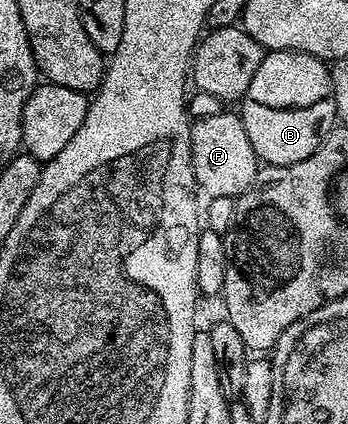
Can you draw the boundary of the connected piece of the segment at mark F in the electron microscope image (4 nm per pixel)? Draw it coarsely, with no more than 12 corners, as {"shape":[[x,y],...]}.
{"shape":[[230,110],[191,125],[195,183],[243,195],[261,161]]}

